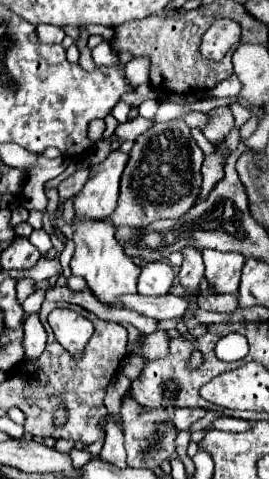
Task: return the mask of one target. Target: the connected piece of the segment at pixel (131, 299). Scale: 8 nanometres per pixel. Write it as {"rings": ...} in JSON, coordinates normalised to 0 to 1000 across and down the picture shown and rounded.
{"rings":[[[480,614],[472,622],[457,622],[457,639],[576,668],[643,668],[688,656],[688,647],[703,643],[703,626],[643,614],[621,614],[621,622],[546,622],[532,614]]]}

